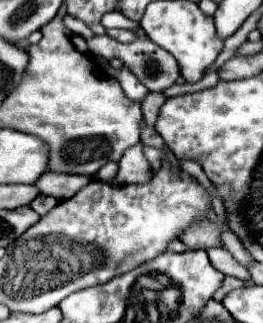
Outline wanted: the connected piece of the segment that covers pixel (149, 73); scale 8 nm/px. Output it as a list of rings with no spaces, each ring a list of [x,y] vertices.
[[[141,28],[137,30],[137,34],[139,34],[137,40],[131,42],[131,44],[121,44],[121,42],[109,38],[109,36],[95,36],[95,38],[91,38],[91,40],[87,42],[87,46],[89,46],[91,54],[101,56],[101,58],[105,58],[105,60],[119,58],[119,60],[123,62],[123,66],[131,68],[131,72],[135,72],[137,80],[139,80],[143,86],[147,86],[151,92],[161,92],[163,88],[175,84],[175,80],[179,78],[177,60],[175,60],[165,48],[161,48],[161,46],[157,46],[155,42],[151,42],[149,38],[145,38],[145,34],[143,34]]]

